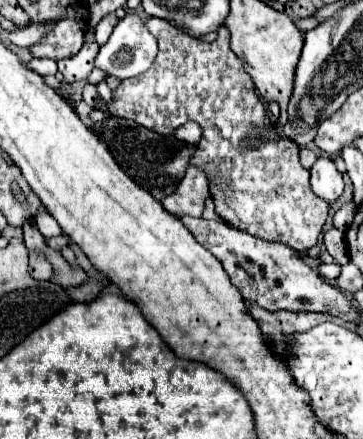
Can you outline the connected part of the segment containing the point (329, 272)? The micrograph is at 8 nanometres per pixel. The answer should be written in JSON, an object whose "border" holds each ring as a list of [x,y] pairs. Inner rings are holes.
{"border":[[[321,263],[321,265],[317,268],[318,272],[327,280],[333,281],[338,277],[338,275],[341,272],[341,267],[337,264],[326,264],[326,263]]]}

